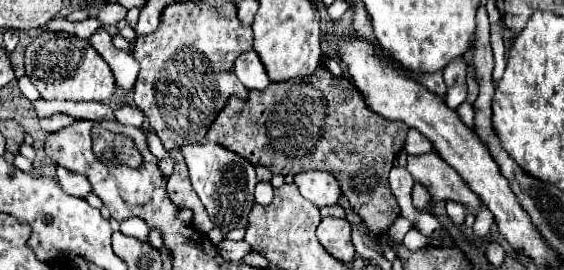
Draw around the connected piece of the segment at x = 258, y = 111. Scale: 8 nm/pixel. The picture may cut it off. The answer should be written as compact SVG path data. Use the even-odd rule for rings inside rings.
M323 43L323 61L315 69L313 75L307 79L297 77L297 79L287 79L279 83L271 83L265 91L249 91L249 97L241 101L239 97L231 97L227 105L221 109L217 119L213 121L211 129L207 131L205 141L217 141L225 145L227 149L233 149L235 153L241 153L243 157L249 157L253 165L265 165L273 175L283 173L283 175L297 175L301 171L311 171L311 169L325 169L335 175L339 181L339 187L343 195L349 199L351 207L359 213L367 229L373 233L373 239L379 241L379 233L387 229L393 219L401 213L399 205L389 189L389 171L393 165L395 155L403 149L405 137L409 127L405 123L389 121L377 113L373 113L363 95L357 93L357 87L345 79L345 77L335 77L329 73L325 67L327 59L327 47L329 43Z

